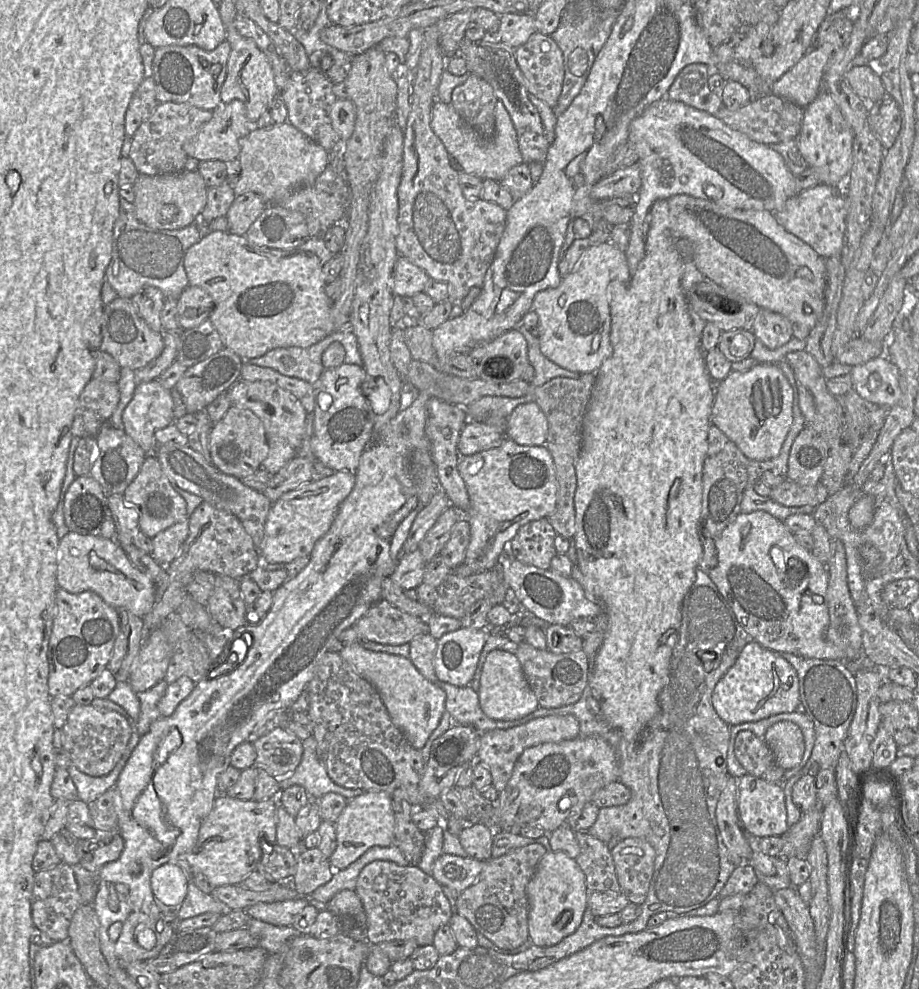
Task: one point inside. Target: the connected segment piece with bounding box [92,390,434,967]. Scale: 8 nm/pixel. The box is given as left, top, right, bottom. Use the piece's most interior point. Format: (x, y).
(168, 786)

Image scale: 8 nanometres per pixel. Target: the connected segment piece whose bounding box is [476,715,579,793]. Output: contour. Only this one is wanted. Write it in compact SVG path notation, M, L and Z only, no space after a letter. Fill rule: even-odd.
M572 715L539 717L512 728L489 730L480 734L476 761L489 769L492 775L492 785L498 793L501 793L512 776L517 760L527 748L573 740L578 737L578 734L579 723Z

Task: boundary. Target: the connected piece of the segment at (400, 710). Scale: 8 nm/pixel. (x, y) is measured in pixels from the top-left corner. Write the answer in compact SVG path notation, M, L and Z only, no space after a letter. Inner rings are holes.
M360 641L344 646L339 654L356 674L376 688L392 722L413 748L421 750L446 711L445 691L422 676L409 658L366 649Z

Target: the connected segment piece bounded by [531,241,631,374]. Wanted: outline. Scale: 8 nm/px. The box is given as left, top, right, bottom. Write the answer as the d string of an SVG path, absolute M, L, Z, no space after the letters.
M610 241L589 246L573 270L561 278L558 287L539 291L533 299L531 309L539 317L538 340L542 354L569 371L595 373L613 352L609 284L614 280L627 284L630 279L624 251Z

